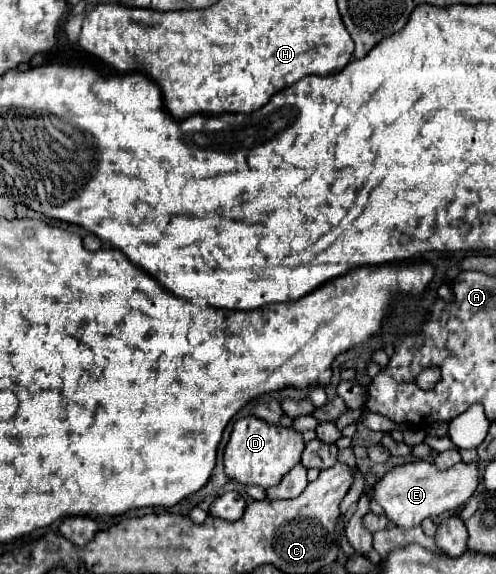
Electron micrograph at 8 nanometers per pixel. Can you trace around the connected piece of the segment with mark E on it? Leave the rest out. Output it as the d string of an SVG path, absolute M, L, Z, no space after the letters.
M415 460L401 466L393 466L385 476L381 476L371 492L371 502L377 502L389 522L397 528L415 528L425 518L439 516L447 510L457 510L465 504L465 500L475 492L479 482L479 468L473 464L459 462L453 468L441 472L433 466L431 460Z

